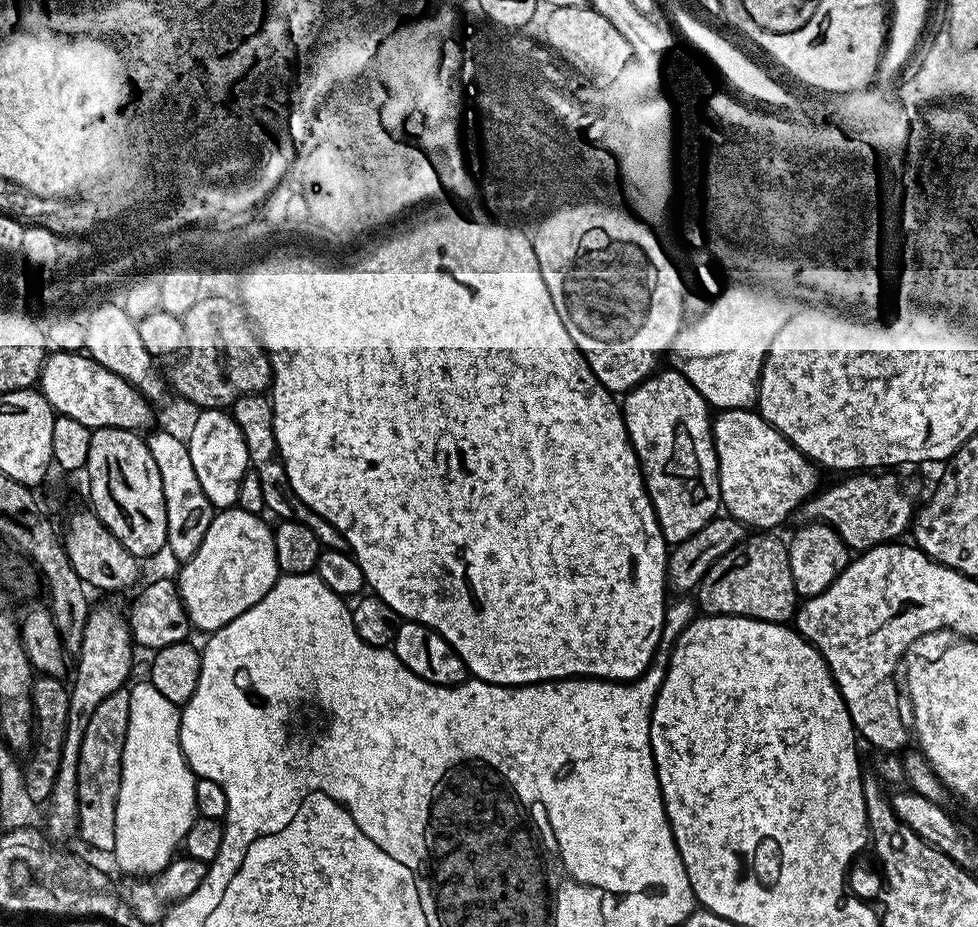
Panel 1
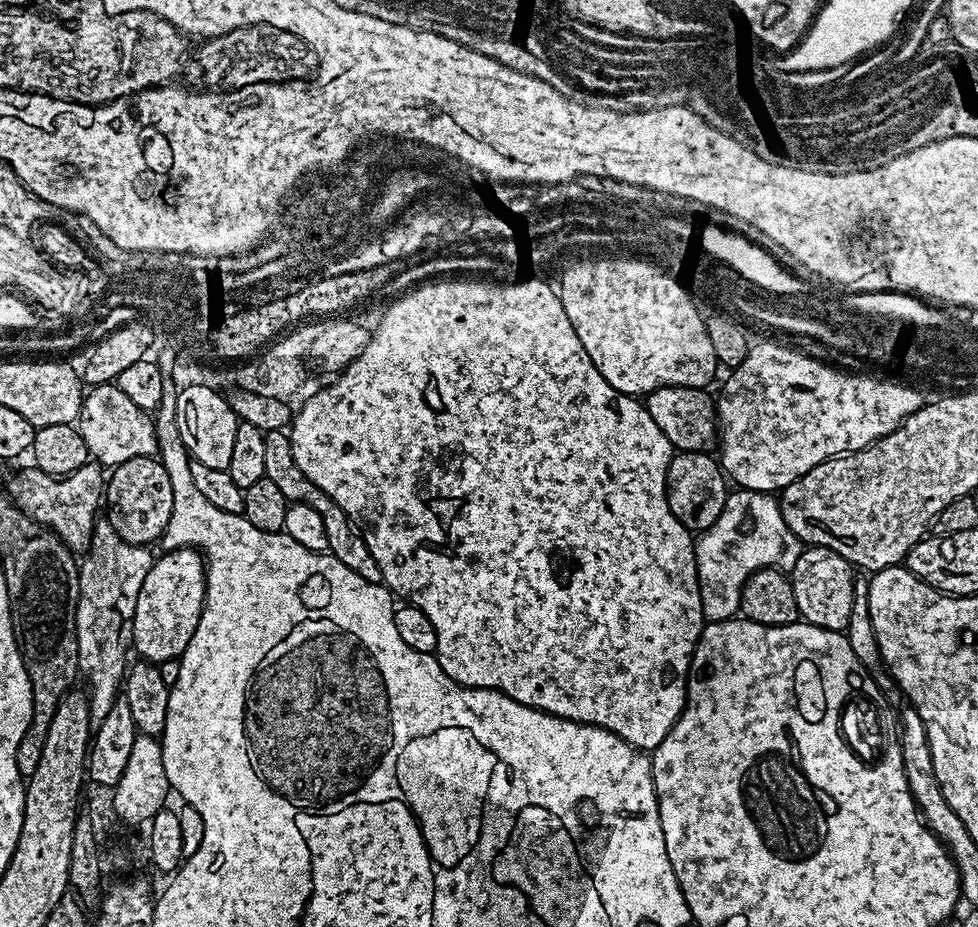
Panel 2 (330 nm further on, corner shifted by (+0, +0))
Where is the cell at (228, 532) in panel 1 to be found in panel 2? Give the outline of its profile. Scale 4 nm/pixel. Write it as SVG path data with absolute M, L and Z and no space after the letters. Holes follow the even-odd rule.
M173 548L163 555L161 560L160 557L153 559L150 574L146 574L146 582L142 582L142 594L138 594L132 627L132 648L135 655L159 665L179 658L186 646L190 646L190 638L194 638L194 630L198 630L198 618L204 609L206 594L206 561L195 548Z

